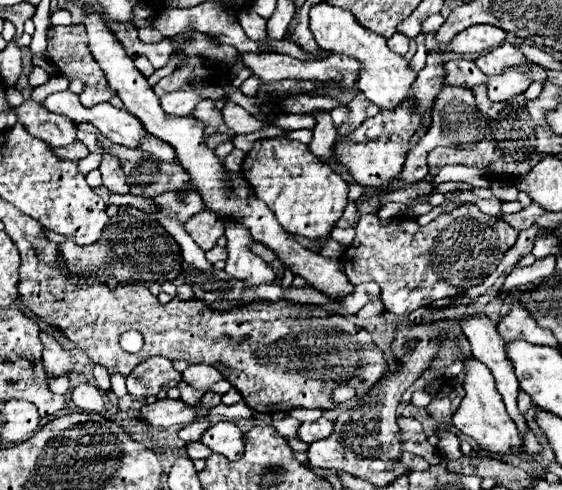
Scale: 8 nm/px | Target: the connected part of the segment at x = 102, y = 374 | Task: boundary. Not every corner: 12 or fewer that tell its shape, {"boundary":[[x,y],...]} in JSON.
{"boundary":[[95,365],[92,375],[98,387],[110,389],[110,374],[103,365]]}

